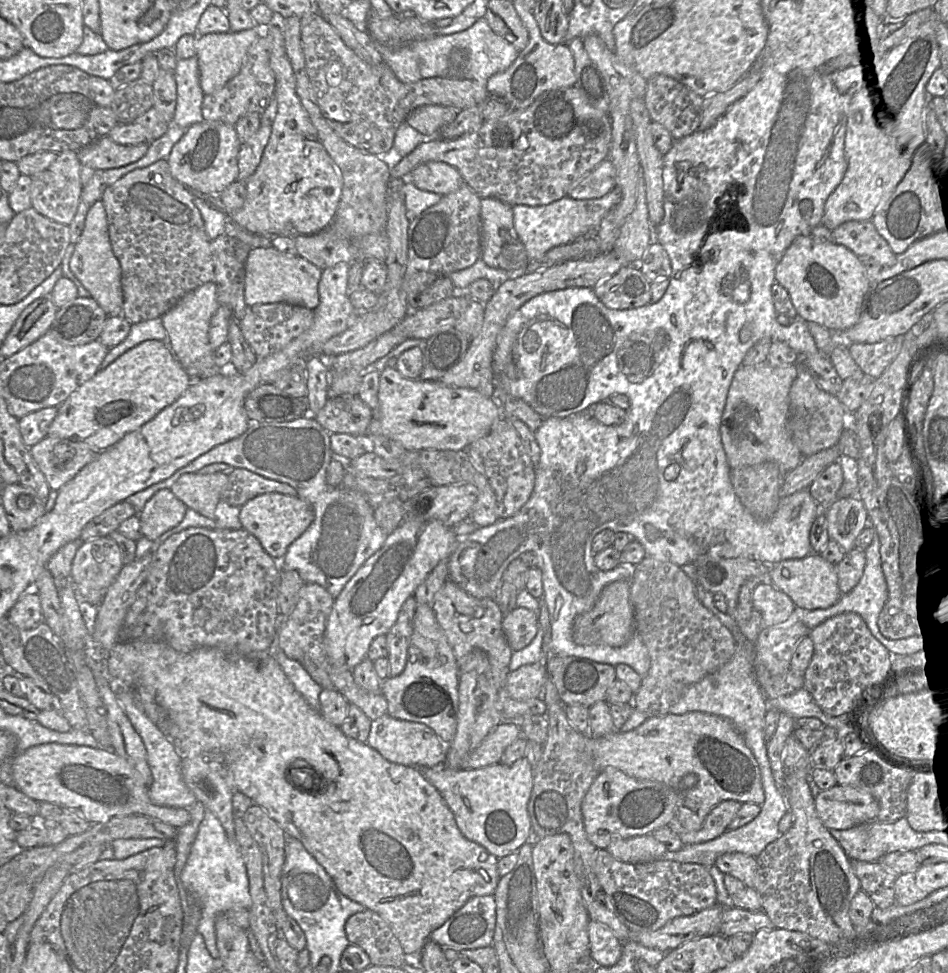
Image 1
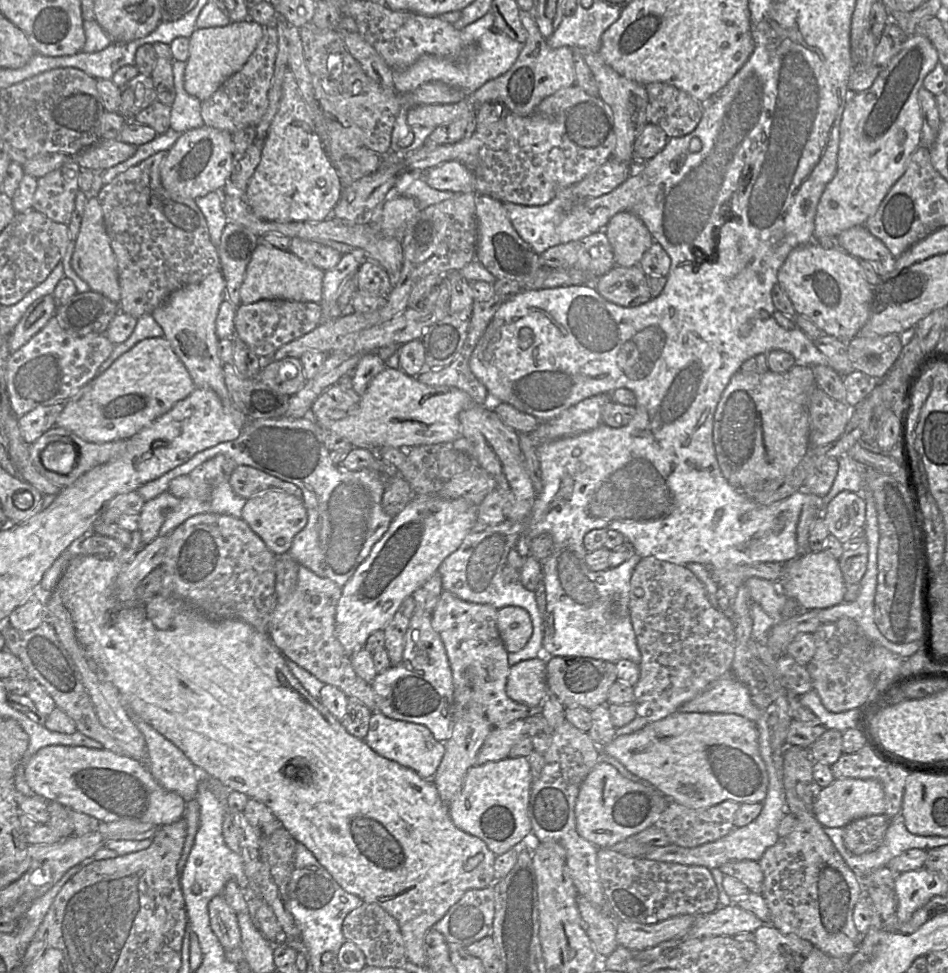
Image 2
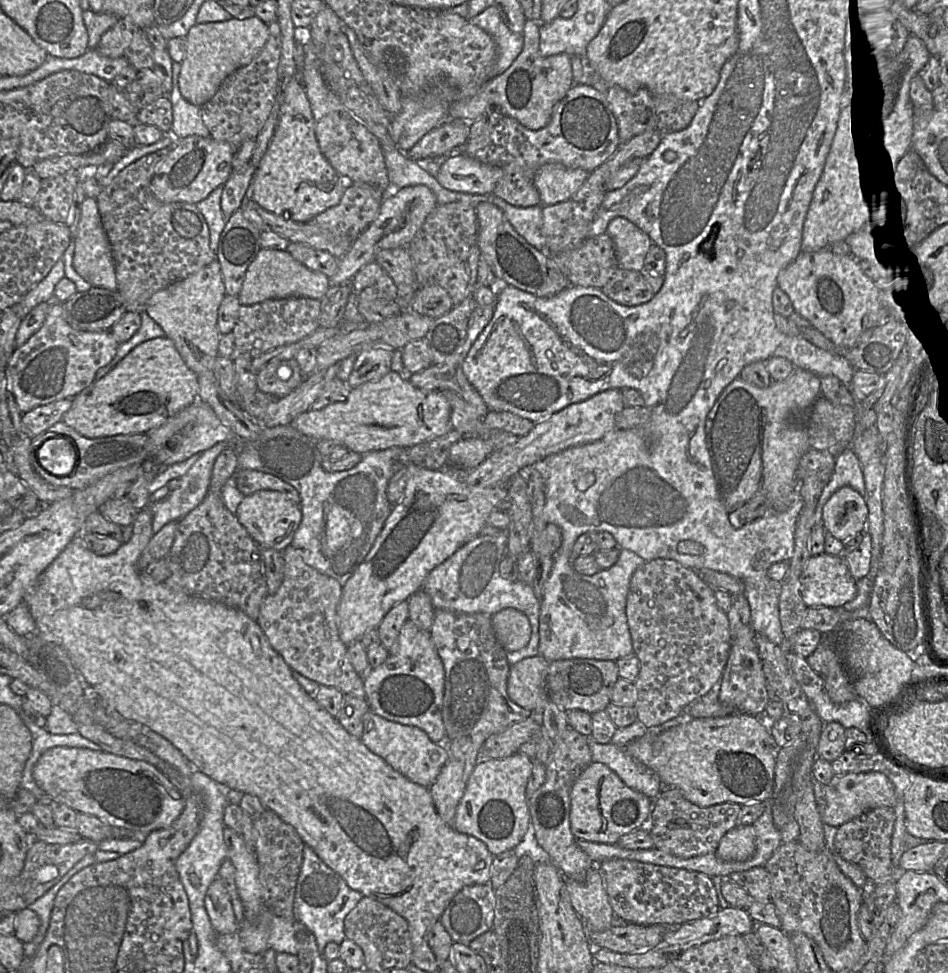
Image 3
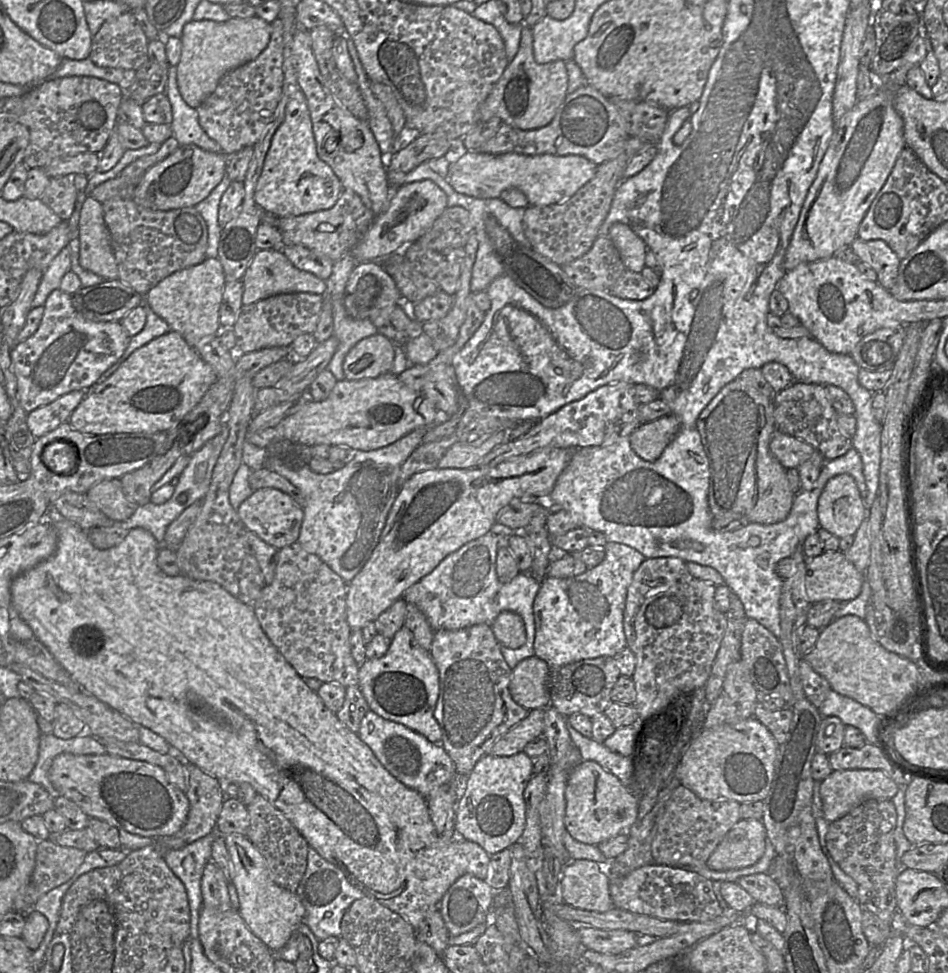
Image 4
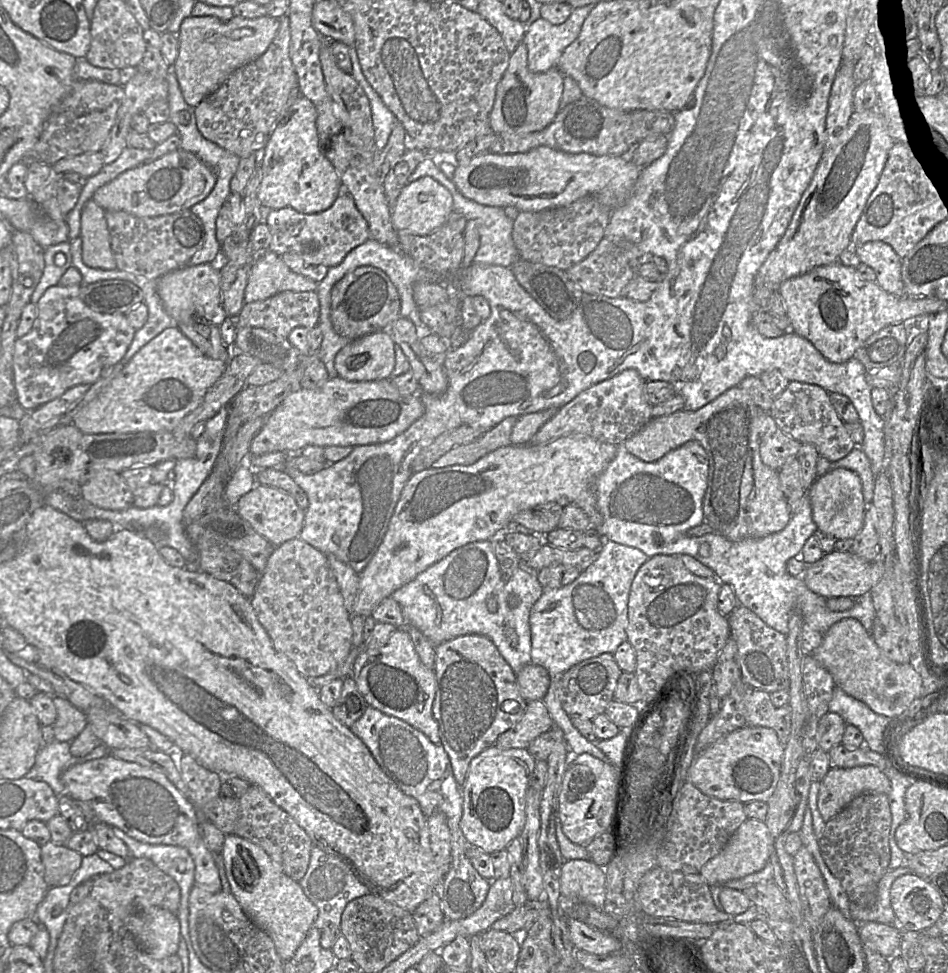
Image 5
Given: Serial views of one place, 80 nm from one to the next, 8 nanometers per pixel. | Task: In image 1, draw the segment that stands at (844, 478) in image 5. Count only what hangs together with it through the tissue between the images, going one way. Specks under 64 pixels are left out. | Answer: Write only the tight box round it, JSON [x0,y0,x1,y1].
[827,496,868,552]

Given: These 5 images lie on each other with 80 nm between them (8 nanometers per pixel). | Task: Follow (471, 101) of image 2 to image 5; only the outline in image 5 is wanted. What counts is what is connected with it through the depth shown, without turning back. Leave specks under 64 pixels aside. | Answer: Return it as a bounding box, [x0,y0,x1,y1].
[489,42,564,134]

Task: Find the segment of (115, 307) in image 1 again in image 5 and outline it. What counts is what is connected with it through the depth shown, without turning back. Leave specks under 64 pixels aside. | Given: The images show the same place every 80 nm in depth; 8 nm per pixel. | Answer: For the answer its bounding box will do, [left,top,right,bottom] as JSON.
[82,199,117,270]

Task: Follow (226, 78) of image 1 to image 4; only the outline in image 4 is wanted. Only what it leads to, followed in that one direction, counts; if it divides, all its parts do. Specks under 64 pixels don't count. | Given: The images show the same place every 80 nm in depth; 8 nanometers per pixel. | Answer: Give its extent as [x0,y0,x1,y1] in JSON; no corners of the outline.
[177,18,271,108]

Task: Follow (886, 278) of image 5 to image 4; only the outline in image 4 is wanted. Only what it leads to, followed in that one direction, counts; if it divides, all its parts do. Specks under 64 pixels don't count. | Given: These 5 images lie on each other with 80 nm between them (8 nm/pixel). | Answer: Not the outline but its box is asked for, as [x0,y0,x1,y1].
[850,238,901,290]

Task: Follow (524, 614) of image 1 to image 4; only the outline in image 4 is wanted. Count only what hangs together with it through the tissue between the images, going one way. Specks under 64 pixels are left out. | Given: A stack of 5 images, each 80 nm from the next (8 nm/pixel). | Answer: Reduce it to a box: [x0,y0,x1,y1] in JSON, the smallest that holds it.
[491,612,526,649]

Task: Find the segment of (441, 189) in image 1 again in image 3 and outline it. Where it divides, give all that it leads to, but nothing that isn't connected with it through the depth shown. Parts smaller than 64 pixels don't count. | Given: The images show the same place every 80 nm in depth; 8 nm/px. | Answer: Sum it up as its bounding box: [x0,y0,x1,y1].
[438,154,503,195]

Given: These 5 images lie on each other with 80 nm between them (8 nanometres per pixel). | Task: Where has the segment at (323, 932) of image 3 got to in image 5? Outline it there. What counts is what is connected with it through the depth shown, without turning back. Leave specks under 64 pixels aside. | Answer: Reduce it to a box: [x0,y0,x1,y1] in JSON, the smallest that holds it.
[299,845,372,931]

